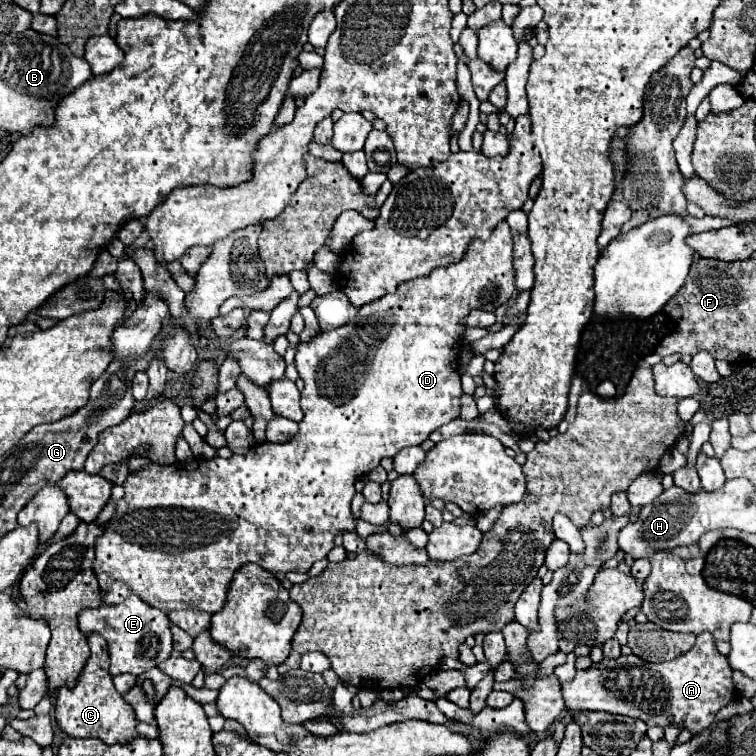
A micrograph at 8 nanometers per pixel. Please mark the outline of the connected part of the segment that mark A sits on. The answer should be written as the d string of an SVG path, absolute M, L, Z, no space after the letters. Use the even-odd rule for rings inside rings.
M700 633L696 637L694 647L672 659L672 661L664 661L664 663L648 663L642 661L636 655L620 655L616 659L602 659L600 663L594 663L590 669L582 669L576 673L576 677L568 683L562 683L562 695L566 701L566 709L570 713L578 713L578 711L606 711L606 713L618 713L618 715L626 715L626 717L634 717L634 719L642 719L644 723L652 725L668 725L668 723L676 723L684 729L690 729L694 735L698 735L702 729L712 727L712 735L710 735L710 743L708 745L728 745L728 723L718 723L714 725L714 715L720 707L724 707L726 703L730 703L736 697L736 689L732 683L732 669L726 661L726 657L716 649L714 645L714 637L710 633Z

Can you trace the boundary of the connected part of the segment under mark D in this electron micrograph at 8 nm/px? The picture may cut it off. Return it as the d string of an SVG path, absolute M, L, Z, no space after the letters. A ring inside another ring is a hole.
M502 221L502 227L496 227L490 235L490 239L472 239L468 245L464 257L458 263L434 269L428 277L412 279L408 283L402 283L396 293L388 293L372 303L366 303L360 307L354 321L350 321L344 327L338 327L328 333L318 333L308 343L300 343L296 351L296 369L300 373L300 379L304 381L302 391L302 409L304 419L300 421L300 431L294 439L286 443L256 443L250 447L246 455L232 455L230 459L194 459L192 463L174 463L174 465L156 465L150 463L146 469L140 469L136 473L130 473L130 477L122 483L124 497L116 503L114 517L106 523L106 531L96 539L96 561L94 561L94 573L98 577L98 583L104 591L104 603L120 603L132 593L142 597L148 605L154 605L166 613L174 609L200 609L206 613L216 613L224 607L228 589L232 583L234 573L246 565L246 563L258 563L270 573L288 573L298 571L306 573L314 561L324 559L328 551L334 547L334 535L354 529L354 519L350 517L350 503L354 497L354 483L358 477L368 475L374 467L380 465L384 457L394 457L400 449L410 445L420 445L428 439L428 435L450 423L460 415L460 397L462 397L462 385L460 385L460 369L458 367L458 351L460 351L460 335L464 331L464 325L460 323L472 309L484 309L484 311L496 311L500 305L504 305L512 291L514 291L514 265L512 265L512 231L506 221Z

